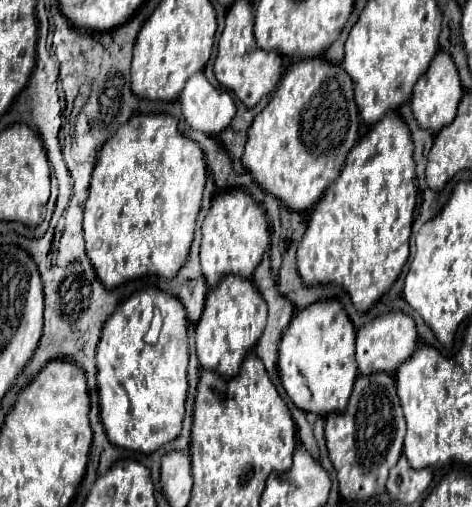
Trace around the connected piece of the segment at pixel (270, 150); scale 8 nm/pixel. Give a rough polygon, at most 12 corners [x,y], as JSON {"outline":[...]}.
{"outline":[[293,63],[241,161],[313,209],[359,137],[351,77]]}

